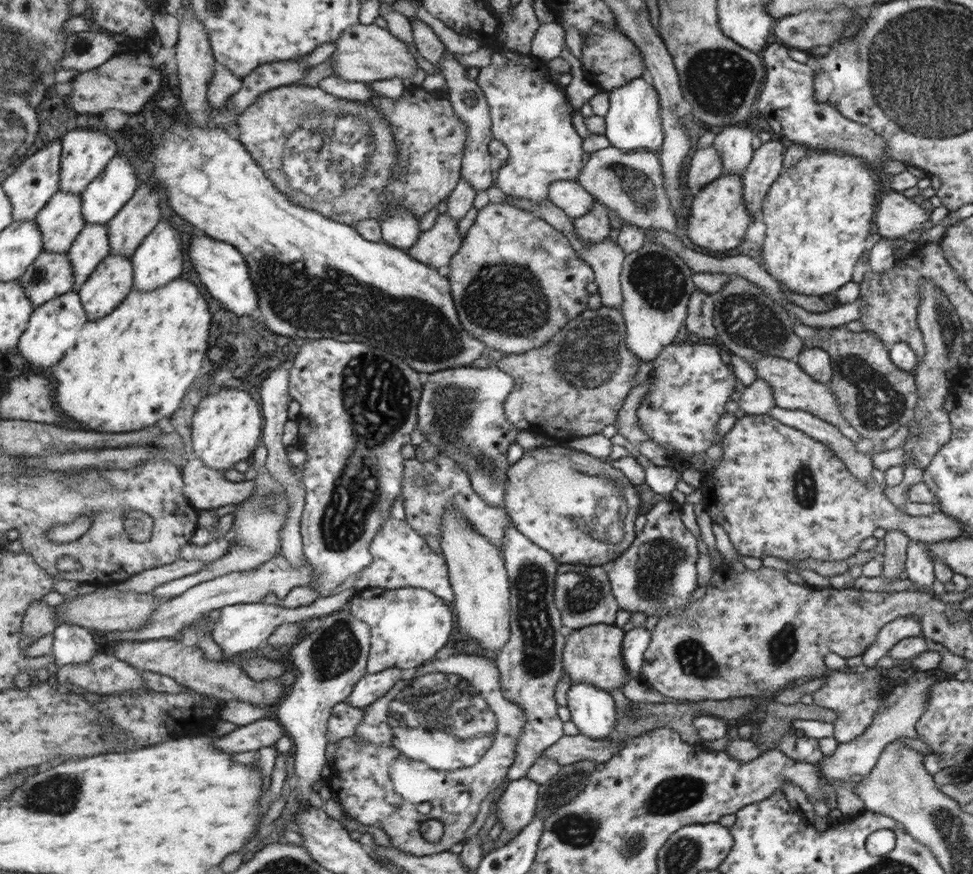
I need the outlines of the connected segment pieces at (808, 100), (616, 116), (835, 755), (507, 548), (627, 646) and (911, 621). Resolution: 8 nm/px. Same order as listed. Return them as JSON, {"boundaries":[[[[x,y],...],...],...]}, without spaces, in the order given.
{"boundaries":[[[[770,42],[769,46],[760,53],[764,57],[765,82],[761,90],[760,99],[757,99],[757,110],[773,118],[780,124],[780,134],[787,143],[803,143],[807,148],[813,149],[841,149],[855,156],[862,156],[877,170],[883,170],[883,164],[887,164],[887,159],[883,157],[886,144],[881,135],[875,134],[868,126],[845,118],[836,108],[829,103],[818,103],[813,96],[814,69],[810,63],[799,63],[792,60],[787,55],[787,47],[781,43]]],[[[634,79],[623,83],[619,88],[606,92],[608,109],[602,116],[604,120],[604,135],[611,146],[624,151],[659,152],[661,148],[661,127],[659,124],[660,108],[657,108],[654,86],[647,79]]],[[[935,667],[928,671],[914,670],[906,680],[899,681],[897,688],[889,698],[889,703],[878,708],[873,716],[869,728],[852,738],[848,743],[838,743],[835,751],[829,757],[822,757],[817,763],[820,769],[820,775],[823,777],[823,782],[832,784],[833,782],[849,782],[849,777],[852,775],[866,775],[871,771],[871,767],[876,763],[879,753],[882,748],[894,738],[907,737],[912,739],[920,739],[925,743],[925,747],[929,752],[929,745],[916,733],[915,723],[922,712],[925,712],[928,703],[928,690],[930,686],[939,680],[953,678],[954,675],[944,673],[941,669]]],[[[510,518],[502,551],[505,552],[504,564],[509,564],[509,576],[513,576],[513,640],[508,640],[497,652],[494,663],[500,672],[502,695],[517,704],[526,718],[505,777],[513,781],[527,777],[541,751],[563,736],[561,720],[555,714],[557,704],[553,700],[553,690],[561,678],[561,648],[565,640],[559,632],[560,609],[553,606],[557,564],[552,553],[531,544],[524,533],[512,525]]],[[[643,625],[635,626],[624,632],[623,659],[628,678],[640,678],[642,658],[651,638],[651,630]]],[[[909,615],[900,616],[899,619],[884,624],[876,639],[861,654],[862,664],[867,668],[873,667],[876,660],[883,658],[893,644],[903,638],[916,637],[921,632],[920,621]]]]}

